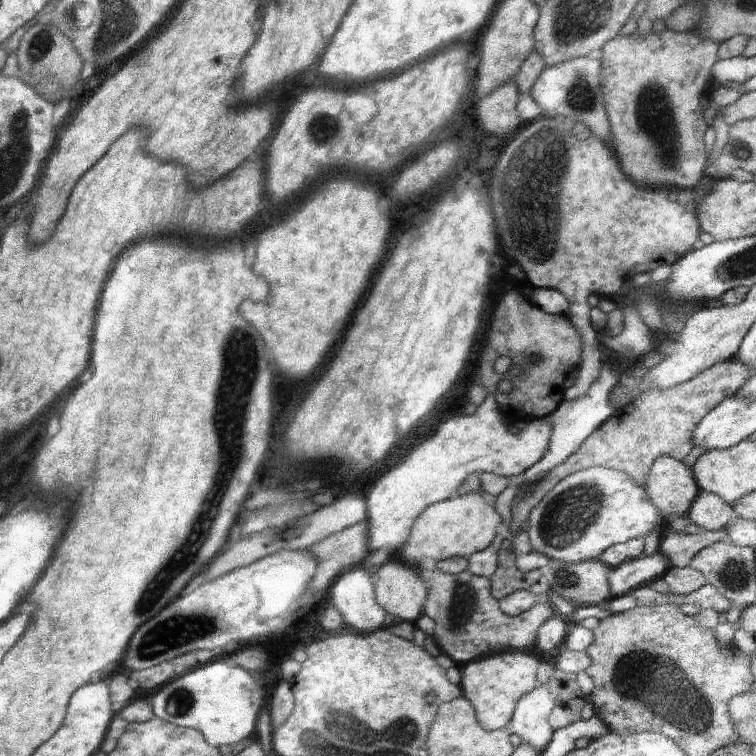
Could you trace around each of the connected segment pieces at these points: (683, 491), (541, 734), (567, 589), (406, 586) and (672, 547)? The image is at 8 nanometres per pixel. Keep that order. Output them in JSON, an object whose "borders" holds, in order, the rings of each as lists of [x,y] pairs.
{"borders":[[[[661,456],[653,464],[644,487],[664,521],[688,514],[698,495],[694,477],[690,468],[672,456]]],[[[547,684],[539,685],[518,700],[513,718],[509,722],[509,732],[516,734],[521,742],[532,746],[539,754],[553,740],[554,730],[549,723],[555,702]]],[[[550,558],[539,571],[550,584],[549,592],[572,606],[599,605],[610,596],[608,568],[598,559],[567,564]]],[[[386,564],[375,576],[377,602],[385,612],[403,621],[415,621],[424,614],[428,584],[404,564]]],[[[671,529],[660,538],[658,552],[665,556],[669,568],[688,567],[690,561],[700,550],[712,546],[714,542],[726,540],[726,530],[706,531],[700,534],[684,534]]]]}

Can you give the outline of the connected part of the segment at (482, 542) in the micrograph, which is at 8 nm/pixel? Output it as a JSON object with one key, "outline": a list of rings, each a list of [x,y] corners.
{"outline":[[[470,492],[434,503],[421,512],[418,520],[414,520],[414,528],[410,528],[410,540],[406,540],[398,560],[412,566],[414,562],[424,562],[426,558],[437,562],[446,558],[468,559],[470,555],[490,548],[501,522],[503,518],[496,509],[494,498],[482,492]]]}

